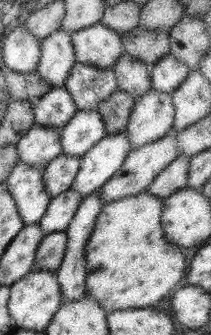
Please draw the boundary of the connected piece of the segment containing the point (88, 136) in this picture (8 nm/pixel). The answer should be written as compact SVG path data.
M95 109L75 111L58 132L62 155L73 158L81 158L106 136L101 115Z

